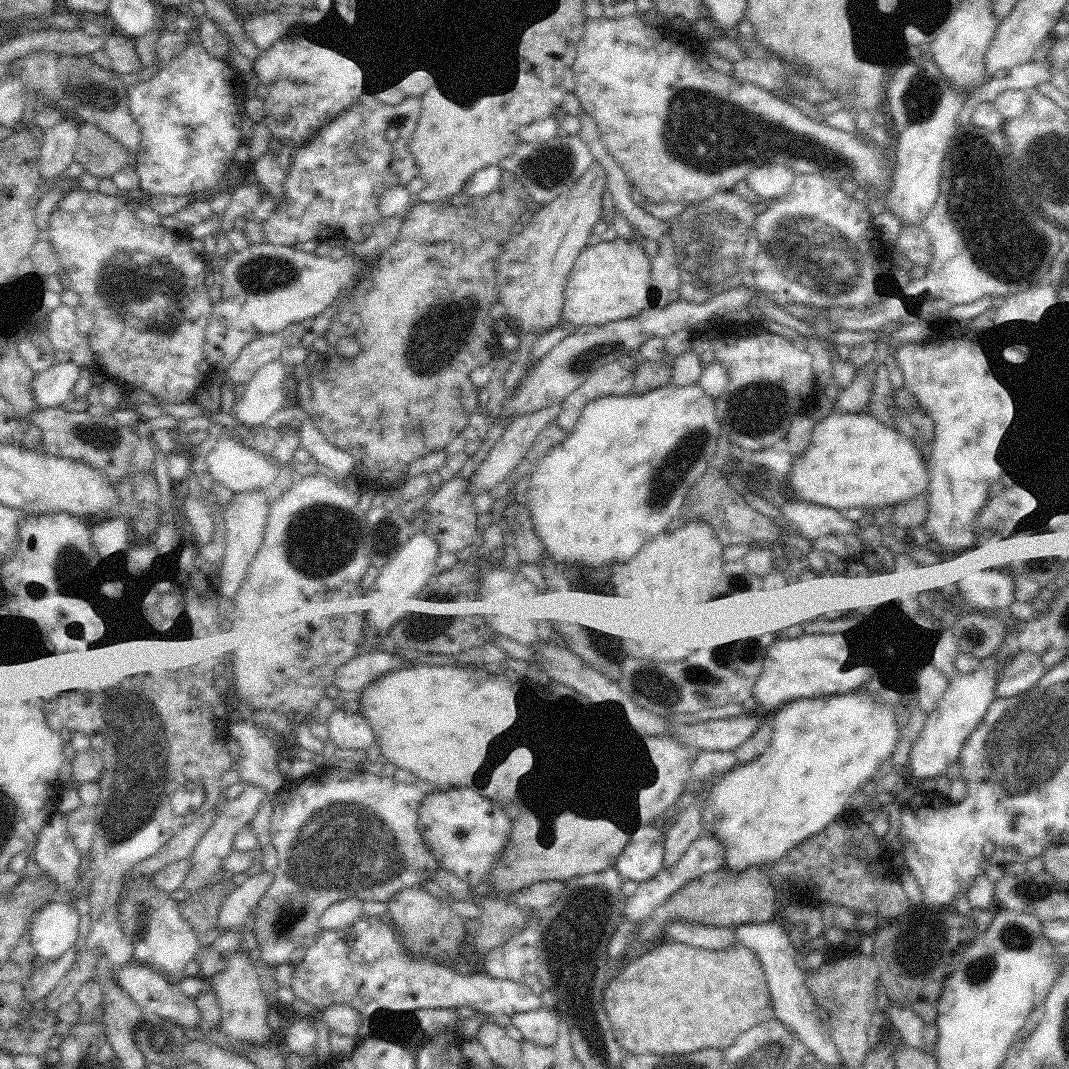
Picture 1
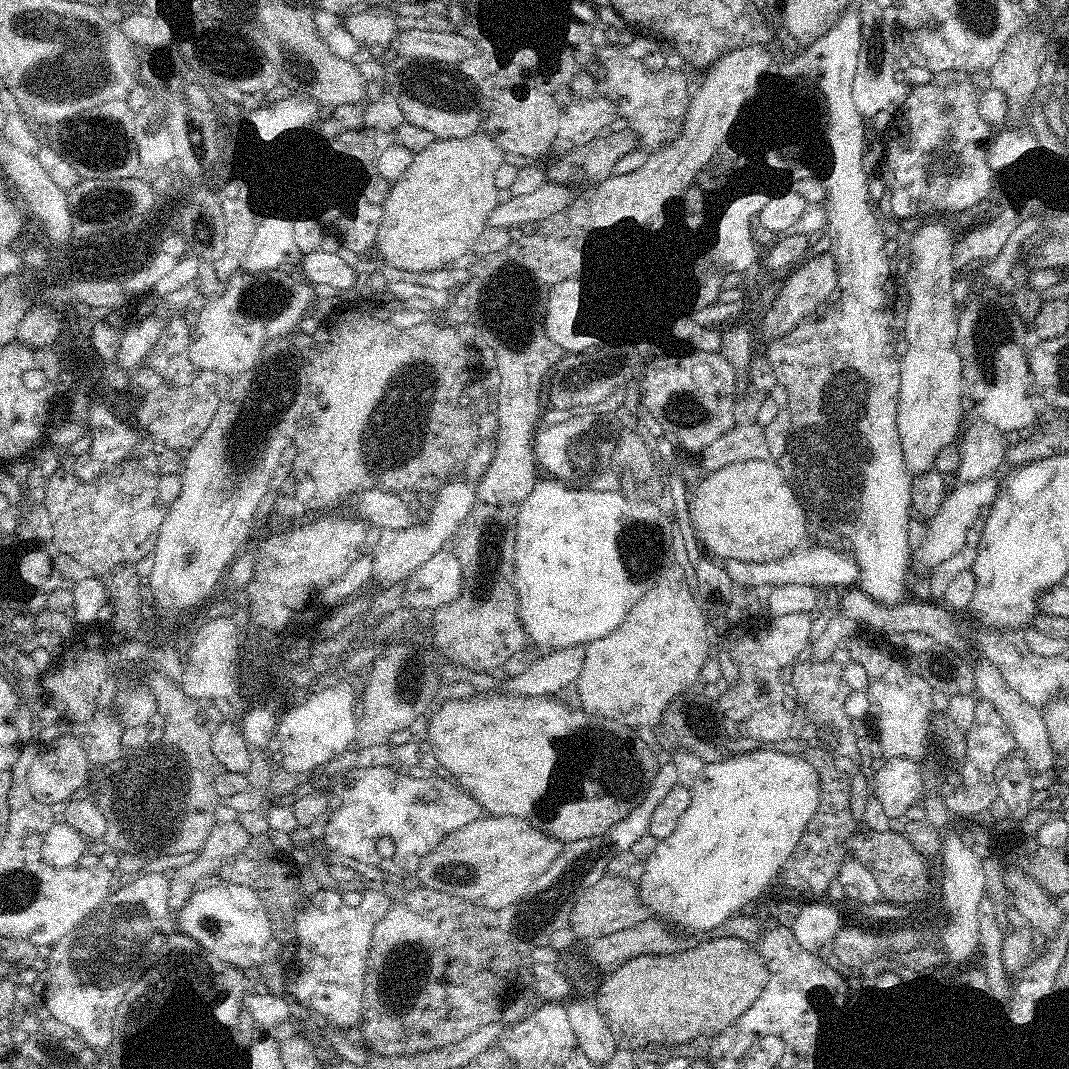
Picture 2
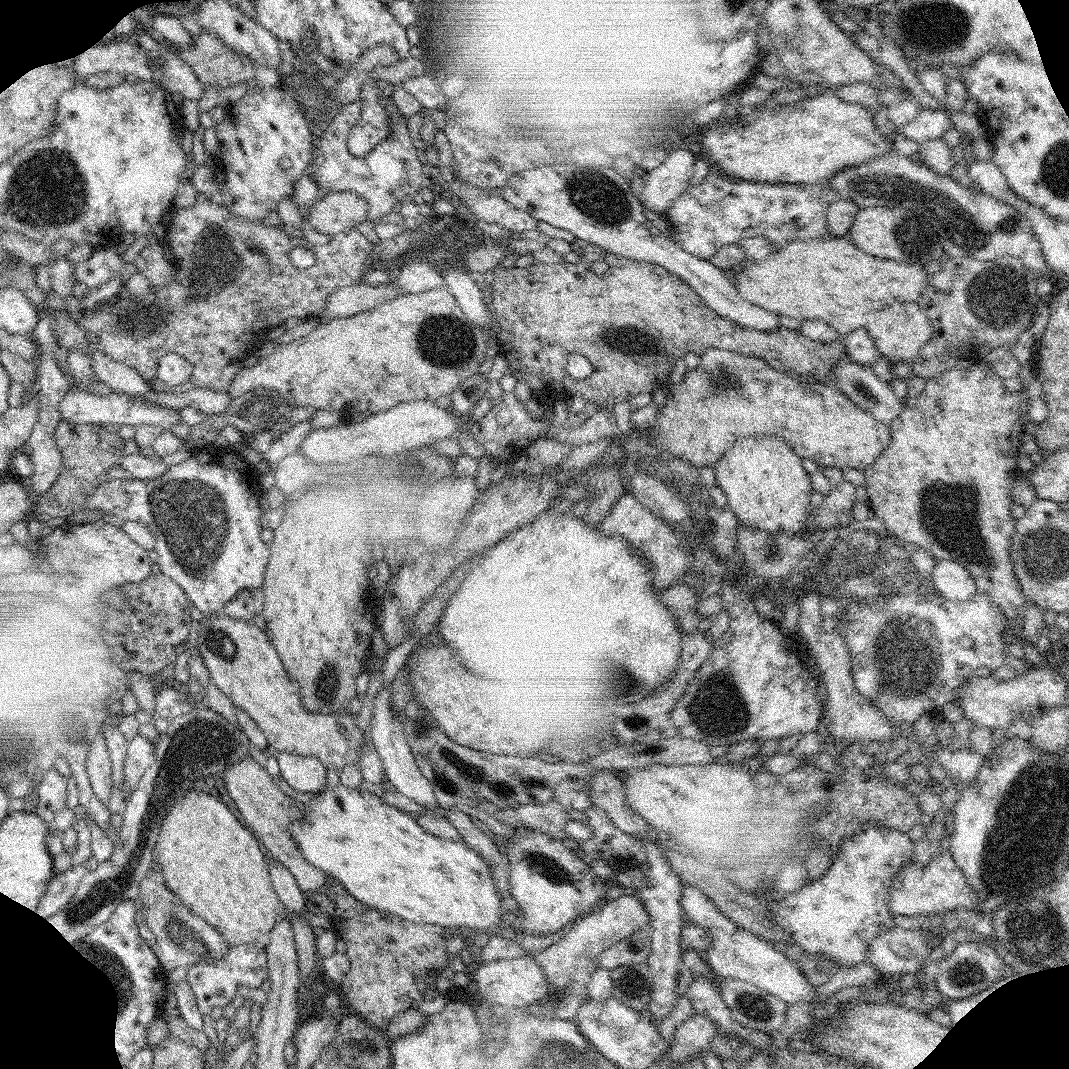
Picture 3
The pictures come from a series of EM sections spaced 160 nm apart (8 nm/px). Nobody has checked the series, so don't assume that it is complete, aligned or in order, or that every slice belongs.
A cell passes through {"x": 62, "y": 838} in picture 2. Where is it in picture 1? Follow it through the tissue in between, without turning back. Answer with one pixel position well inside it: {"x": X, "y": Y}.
{"x": 55, "y": 930}

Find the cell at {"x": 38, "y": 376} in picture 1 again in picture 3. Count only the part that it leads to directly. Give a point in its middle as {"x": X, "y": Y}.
{"x": 426, "y": 91}

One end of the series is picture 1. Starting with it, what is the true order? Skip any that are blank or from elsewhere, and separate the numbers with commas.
1, 3, 2

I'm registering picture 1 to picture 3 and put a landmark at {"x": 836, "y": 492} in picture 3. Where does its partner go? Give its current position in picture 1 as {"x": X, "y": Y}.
{"x": 642, "y": 225}

